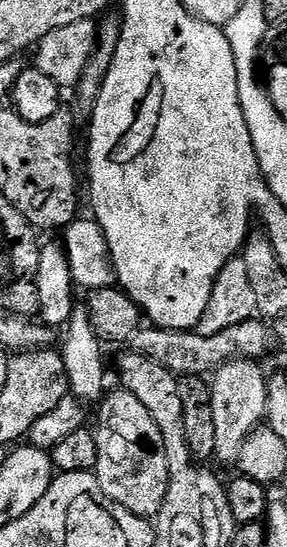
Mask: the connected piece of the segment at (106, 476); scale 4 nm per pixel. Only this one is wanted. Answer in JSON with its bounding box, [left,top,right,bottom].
[94,390,168,518]

